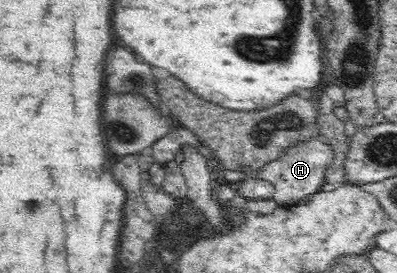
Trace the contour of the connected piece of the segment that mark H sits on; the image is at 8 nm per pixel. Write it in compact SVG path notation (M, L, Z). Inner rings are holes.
M311 138L307 141L299 141L287 147L280 157L263 164L259 169L261 177L275 185L274 202L279 209L300 206L309 198L319 192L321 185L326 180L327 165L333 160L332 148L321 138Z

